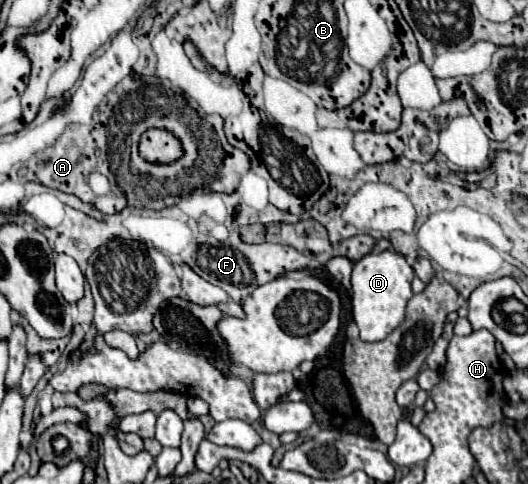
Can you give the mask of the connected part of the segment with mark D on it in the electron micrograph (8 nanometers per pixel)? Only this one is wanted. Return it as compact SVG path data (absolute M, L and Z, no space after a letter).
M384 250L380 254L366 254L354 262L352 270L352 316L360 328L360 338L366 342L384 340L404 320L406 302L412 298L410 282L414 278L412 266L400 252Z

